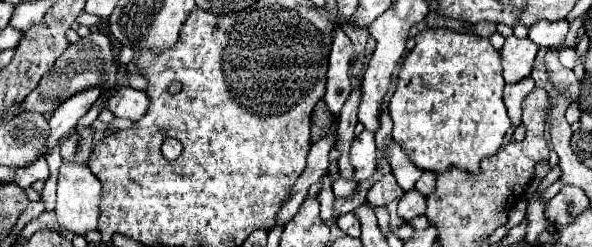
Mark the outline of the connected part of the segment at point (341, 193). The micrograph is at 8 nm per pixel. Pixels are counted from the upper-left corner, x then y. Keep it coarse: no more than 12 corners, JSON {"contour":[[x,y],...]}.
{"contour":[[343,177],[333,181],[335,197],[351,197],[355,193],[355,181]]}

